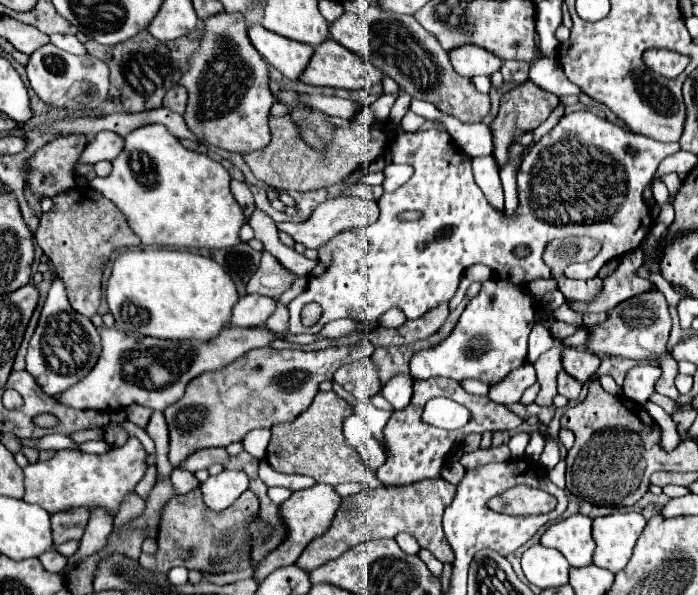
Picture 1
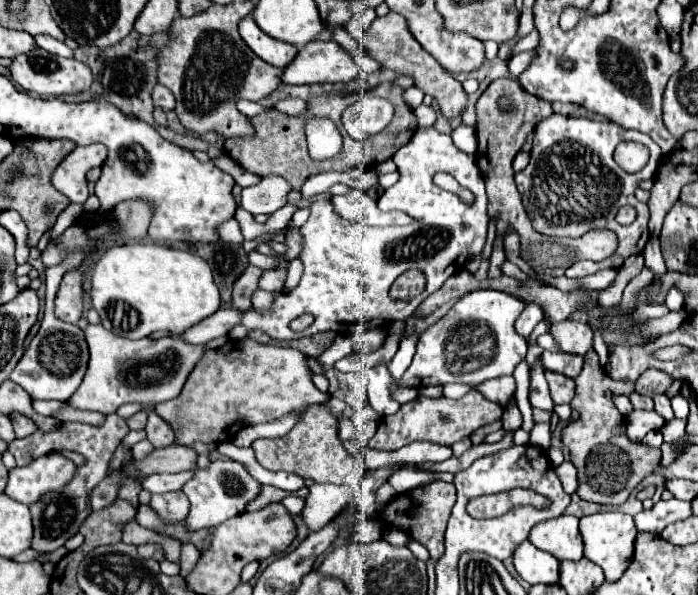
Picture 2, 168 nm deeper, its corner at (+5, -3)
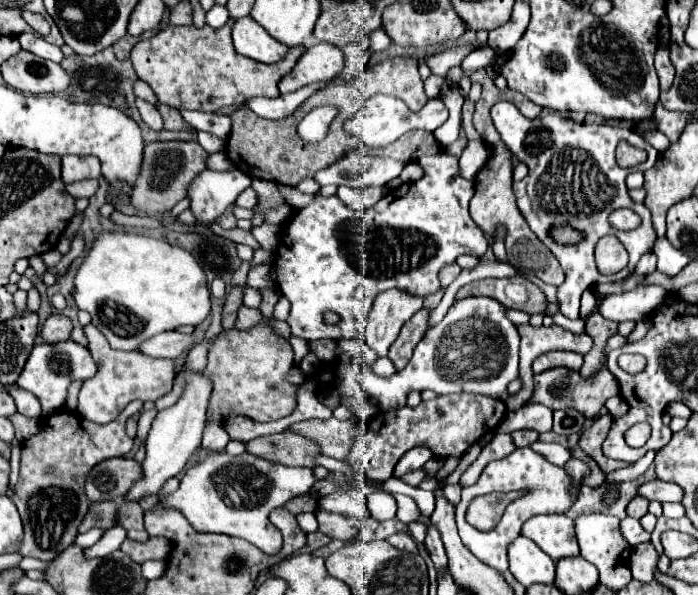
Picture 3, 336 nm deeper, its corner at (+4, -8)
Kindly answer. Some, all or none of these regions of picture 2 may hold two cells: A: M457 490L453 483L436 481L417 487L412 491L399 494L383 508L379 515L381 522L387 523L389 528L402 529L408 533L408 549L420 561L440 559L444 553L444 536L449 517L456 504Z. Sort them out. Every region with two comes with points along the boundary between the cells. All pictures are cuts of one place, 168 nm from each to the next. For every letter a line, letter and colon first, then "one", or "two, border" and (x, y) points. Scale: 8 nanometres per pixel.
A: two, border (410, 537), (415, 538), (428, 551), (430, 558)

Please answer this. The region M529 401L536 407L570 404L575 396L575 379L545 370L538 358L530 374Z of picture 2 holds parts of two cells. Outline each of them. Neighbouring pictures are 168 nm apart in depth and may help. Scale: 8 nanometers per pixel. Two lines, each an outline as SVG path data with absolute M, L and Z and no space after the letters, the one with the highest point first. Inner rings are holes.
M538 358L533 365L530 374L529 401L536 407L554 407L555 403L549 395L549 386L545 378L545 369L541 365L541 359Z
M545 370L544 375L552 402L555 405L570 404L575 396L575 379L548 370Z

